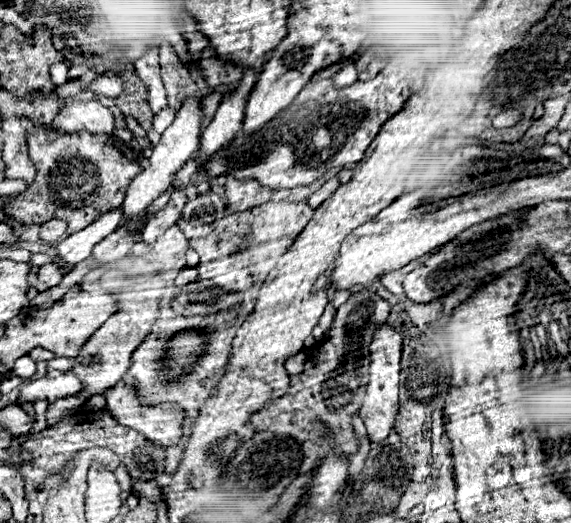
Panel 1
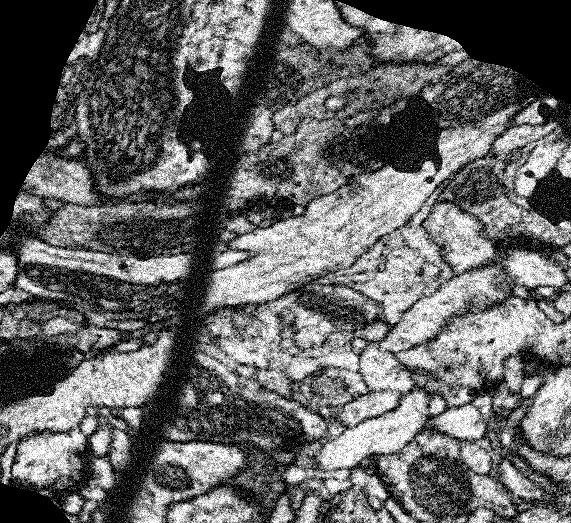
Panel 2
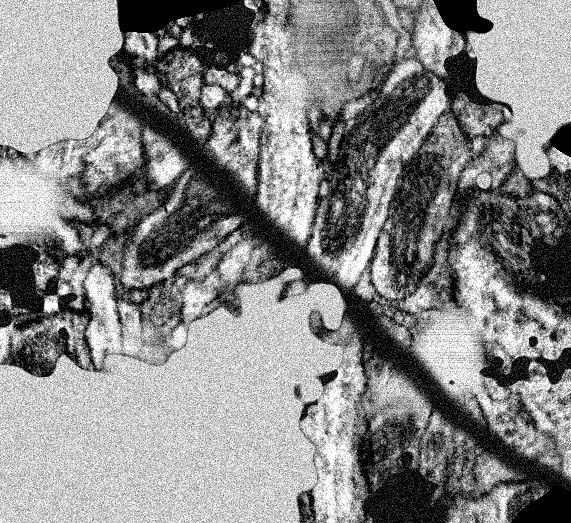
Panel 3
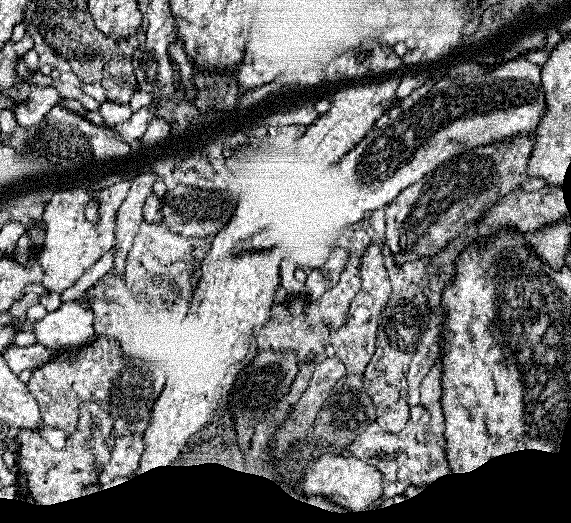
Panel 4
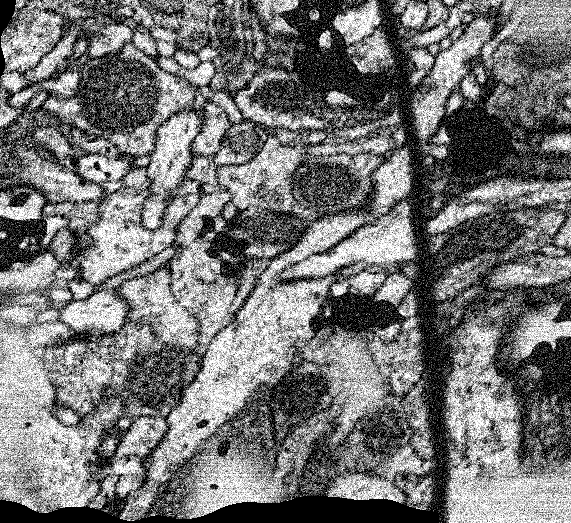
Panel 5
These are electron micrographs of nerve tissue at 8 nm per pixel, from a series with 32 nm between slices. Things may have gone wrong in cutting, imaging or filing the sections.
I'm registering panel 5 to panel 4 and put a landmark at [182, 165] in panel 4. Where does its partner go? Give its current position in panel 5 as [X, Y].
[255, 188]

